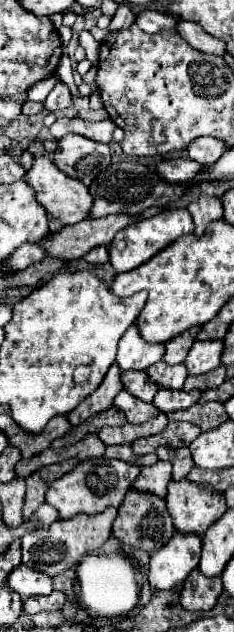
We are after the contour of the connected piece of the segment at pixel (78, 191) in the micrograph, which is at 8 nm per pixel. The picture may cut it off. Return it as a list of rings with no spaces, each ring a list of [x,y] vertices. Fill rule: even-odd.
[[[47,155],[35,157],[35,161],[33,161],[31,169],[27,171],[25,179],[35,189],[37,201],[45,207],[45,211],[51,213],[61,223],[73,225],[73,223],[83,221],[83,219],[89,217],[89,209],[91,209],[91,203],[93,203],[93,197],[91,197],[89,189],[81,181],[75,181],[73,177],[67,177],[65,173],[59,173],[59,169],[55,169],[55,165],[51,165],[51,159]]]

